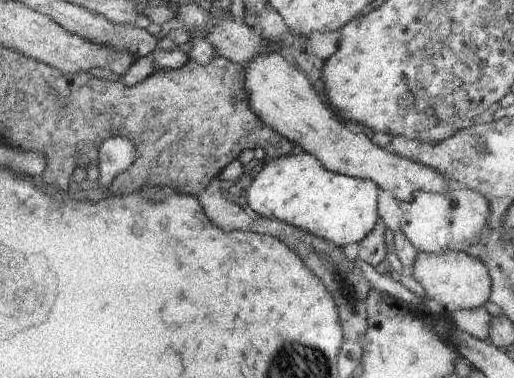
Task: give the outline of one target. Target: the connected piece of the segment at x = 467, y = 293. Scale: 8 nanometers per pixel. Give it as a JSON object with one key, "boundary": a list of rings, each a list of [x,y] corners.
{"boundary":[[[417,251],[408,273],[423,288],[425,298],[422,305],[431,314],[447,316],[456,310],[483,307],[483,304],[489,301],[491,284],[487,268],[477,258],[469,257],[463,252],[429,254]]]}

